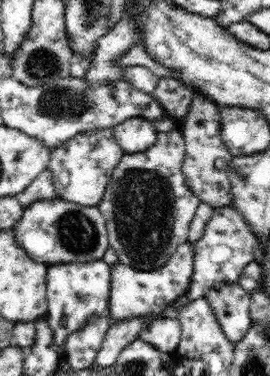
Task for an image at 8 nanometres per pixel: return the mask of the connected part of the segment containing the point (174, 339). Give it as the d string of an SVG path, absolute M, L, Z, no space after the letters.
M175 316L154 319L144 325L139 332L138 339L147 342L160 352L175 355L176 348L180 344L182 327Z

